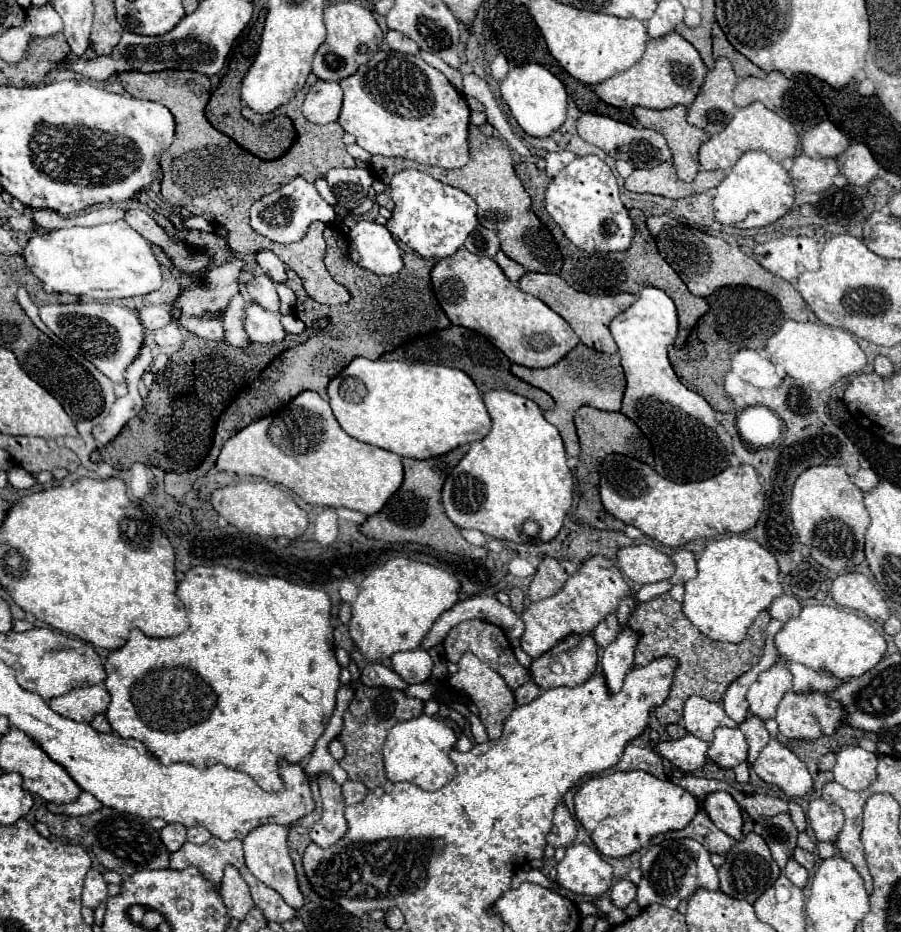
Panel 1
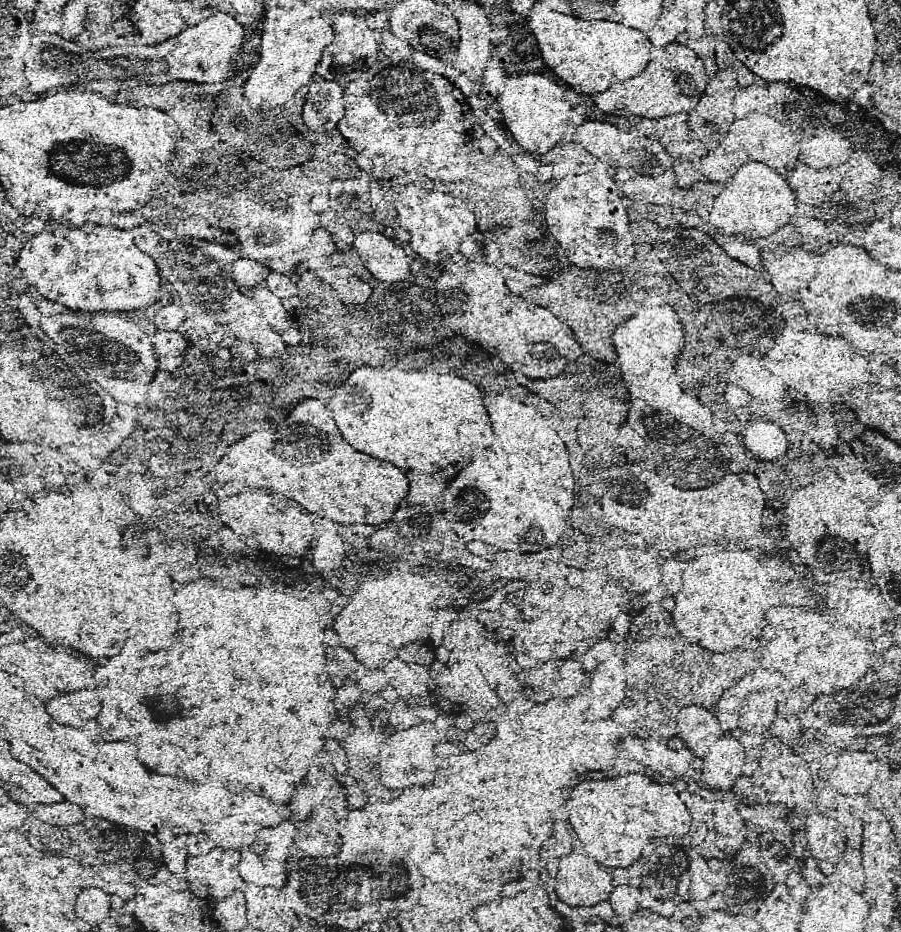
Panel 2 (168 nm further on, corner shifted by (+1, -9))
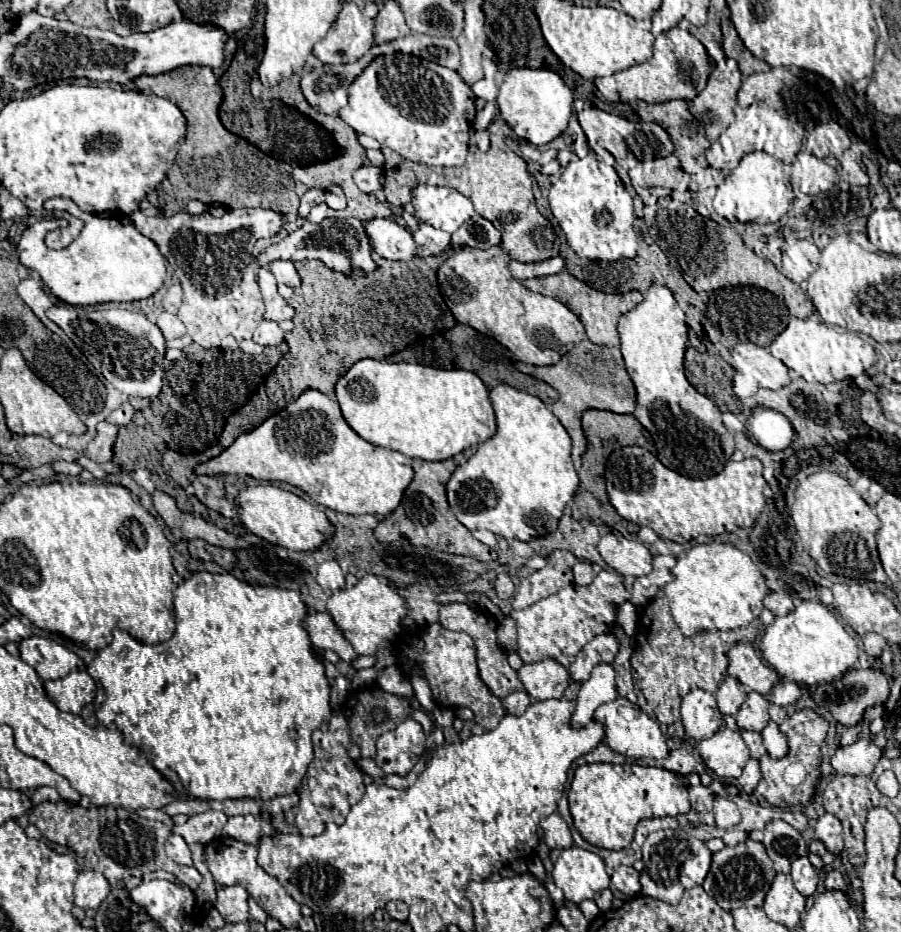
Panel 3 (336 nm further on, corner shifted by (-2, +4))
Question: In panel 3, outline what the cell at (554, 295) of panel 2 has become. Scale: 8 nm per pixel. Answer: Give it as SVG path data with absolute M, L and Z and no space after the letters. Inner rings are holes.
M564 270L560 274L552 274L552 276L530 278L530 280L524 280L522 284L526 288L530 288L532 292L538 292L538 294L544 294L544 296L550 296L550 298L556 298L564 306L568 306L580 318L580 322L584 324L588 338L594 344L602 344L602 346L618 346L620 344L618 332L616 332L616 324L618 324L620 316L624 312L632 310L636 304L643 301L642 294L637 290L633 290L629 294L604 294L604 292L598 292L598 290L590 288L588 284L580 282L578 278L574 278L568 270Z

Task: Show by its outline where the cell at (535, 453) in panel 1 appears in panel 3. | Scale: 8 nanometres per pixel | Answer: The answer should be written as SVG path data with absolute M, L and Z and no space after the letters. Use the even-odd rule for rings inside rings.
M508 384L490 390L498 430L478 452L458 466L446 486L454 516L468 530L490 530L506 540L530 542L556 530L564 506L578 490L578 474L570 458L570 436L548 406Z

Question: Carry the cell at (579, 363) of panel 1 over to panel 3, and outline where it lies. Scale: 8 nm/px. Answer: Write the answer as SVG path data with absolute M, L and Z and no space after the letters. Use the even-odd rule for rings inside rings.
M582 340L570 354L564 354L562 360L554 366L532 366L524 362L516 362L516 368L524 374L530 374L538 380L544 380L552 388L558 390L560 400L558 400L558 420L562 426L568 430L572 438L571 457L577 472L582 467L582 456L586 452L586 438L580 426L580 418L586 410L596 408L596 410L610 410L616 414L632 414L636 408L636 390L634 384L624 368L624 360L620 354L620 348L608 348L608 346L598 346L590 340Z

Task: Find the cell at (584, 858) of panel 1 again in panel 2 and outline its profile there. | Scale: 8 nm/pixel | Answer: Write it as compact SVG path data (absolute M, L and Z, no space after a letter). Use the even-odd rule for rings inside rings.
M573 853L561 861L555 889L573 907L593 907L611 895L611 875L591 857Z

